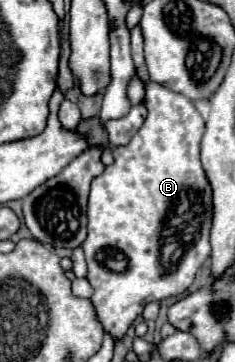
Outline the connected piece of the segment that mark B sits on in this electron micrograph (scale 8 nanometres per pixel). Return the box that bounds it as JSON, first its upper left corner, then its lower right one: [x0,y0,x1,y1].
[83,26,213,338]

